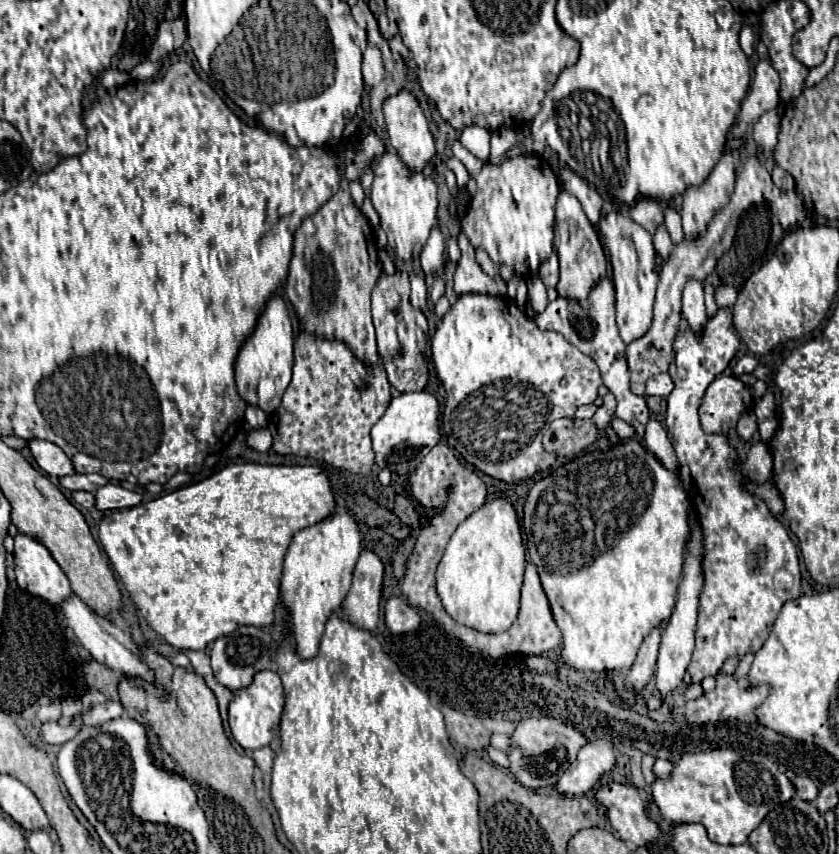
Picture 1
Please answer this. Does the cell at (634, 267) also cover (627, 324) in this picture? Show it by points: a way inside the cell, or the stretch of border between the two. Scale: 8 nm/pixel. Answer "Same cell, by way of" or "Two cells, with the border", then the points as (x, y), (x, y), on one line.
Same cell, by way of (635, 315)

